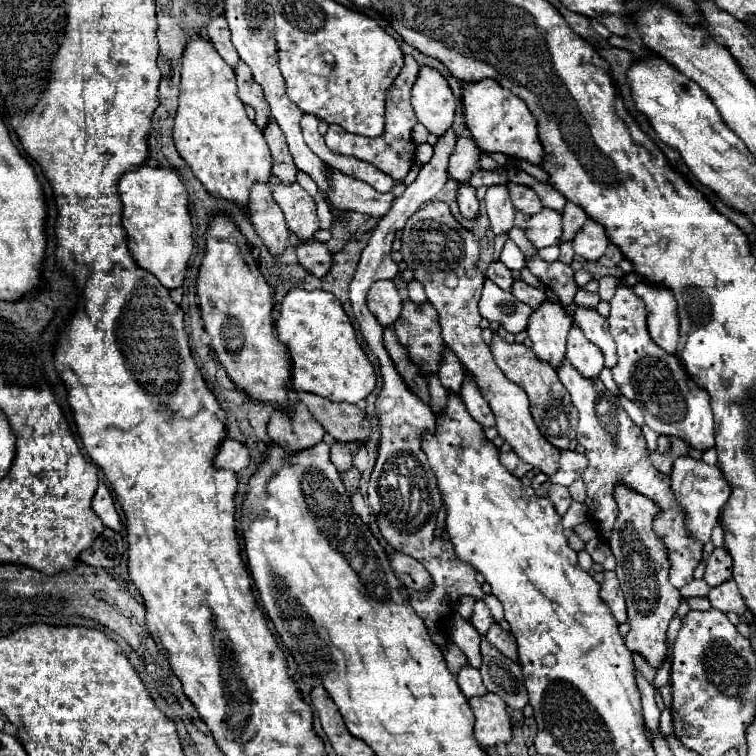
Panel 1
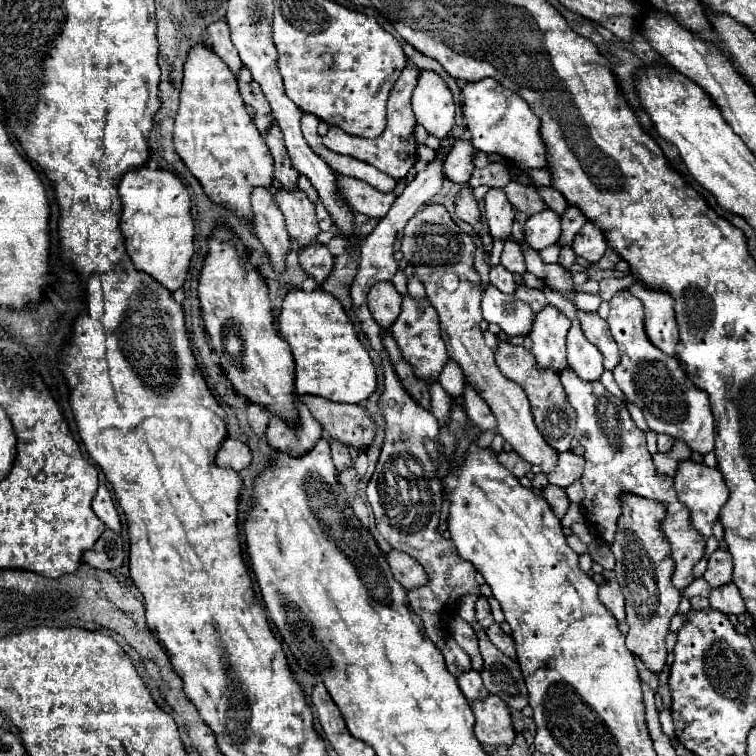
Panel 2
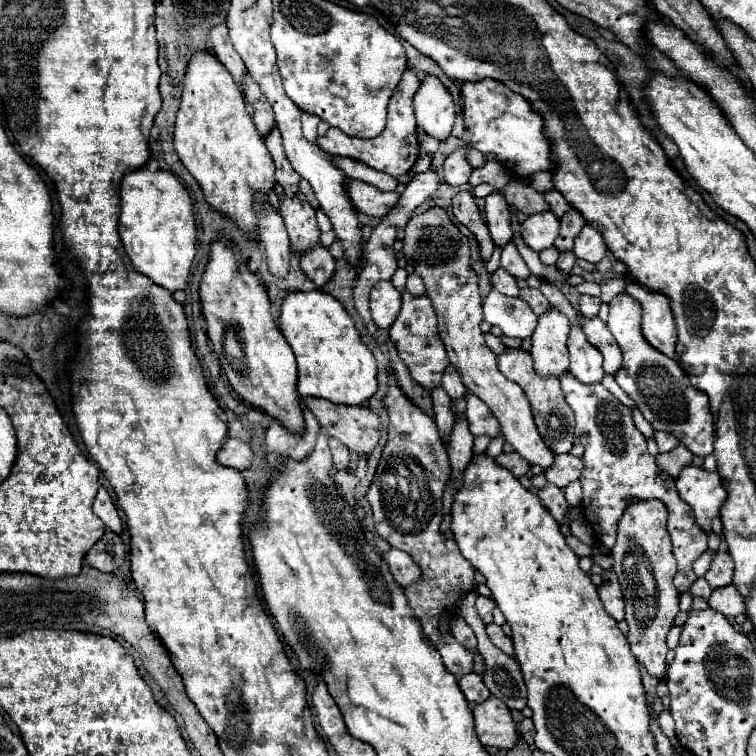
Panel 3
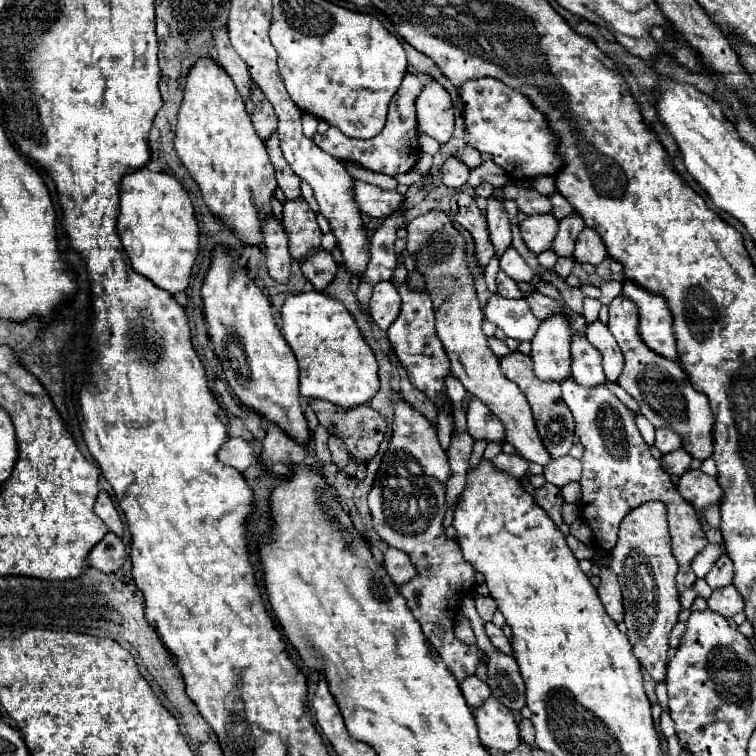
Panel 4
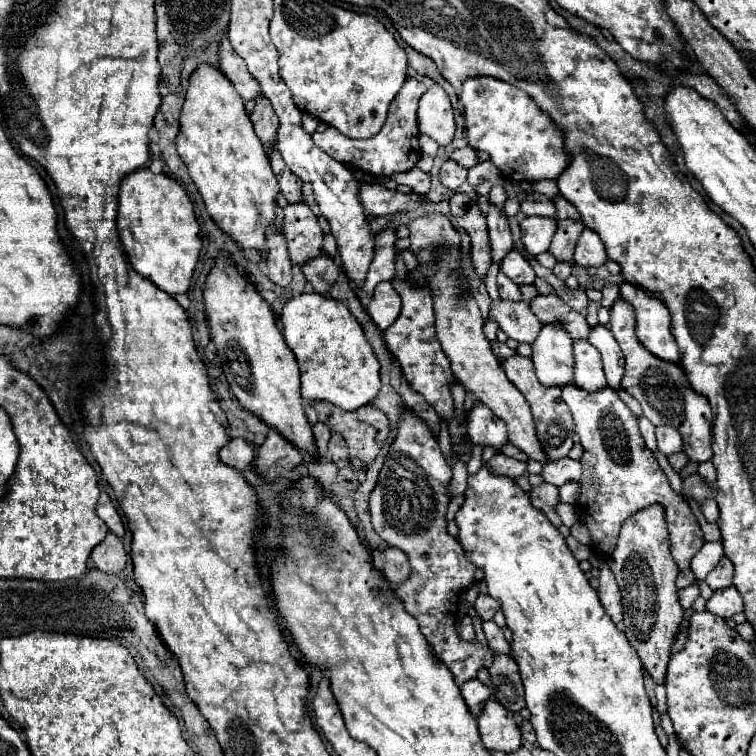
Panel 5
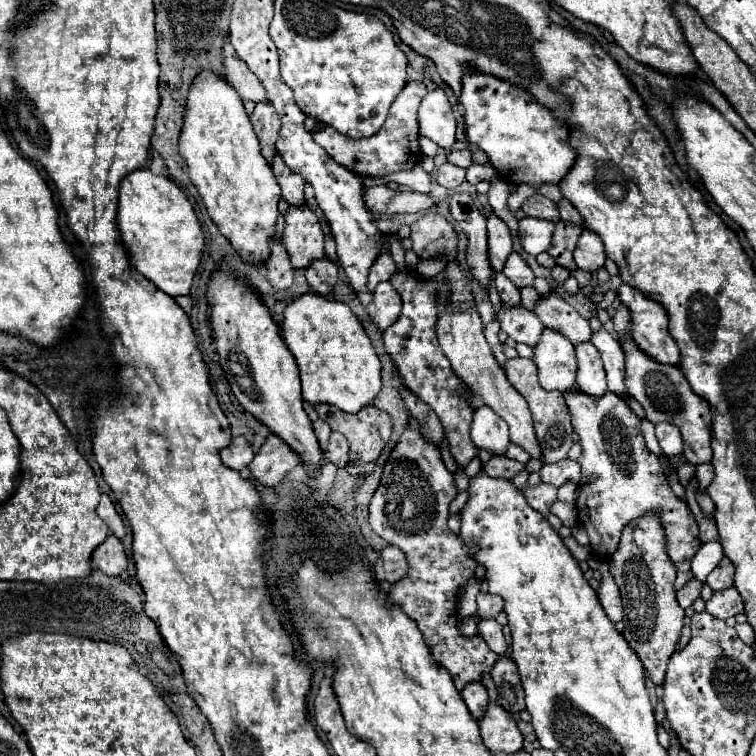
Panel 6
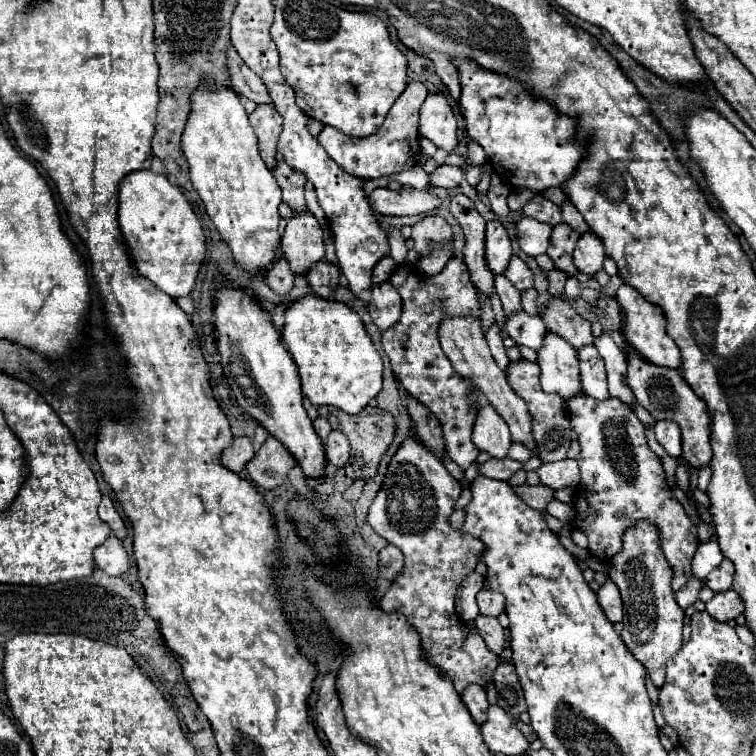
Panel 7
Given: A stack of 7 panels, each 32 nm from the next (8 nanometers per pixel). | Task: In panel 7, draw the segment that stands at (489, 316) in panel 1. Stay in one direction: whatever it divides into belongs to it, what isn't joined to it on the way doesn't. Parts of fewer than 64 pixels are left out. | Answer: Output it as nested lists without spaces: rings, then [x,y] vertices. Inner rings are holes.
[[[516,312],[514,316],[508,316],[504,332],[510,338],[514,338],[516,344],[536,350],[536,348],[540,348],[540,344],[544,344],[544,332],[548,332],[548,330],[544,328],[544,320],[540,320],[538,316],[530,316],[526,312]]]

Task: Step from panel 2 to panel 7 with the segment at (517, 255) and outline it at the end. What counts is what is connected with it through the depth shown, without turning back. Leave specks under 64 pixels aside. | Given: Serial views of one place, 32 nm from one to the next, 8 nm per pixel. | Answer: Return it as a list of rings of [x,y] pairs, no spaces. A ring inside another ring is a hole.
[[[512,256],[504,276],[512,282],[512,286],[516,286],[520,292],[524,290],[530,290],[534,288],[534,274],[530,272],[530,268],[518,258],[518,256]]]

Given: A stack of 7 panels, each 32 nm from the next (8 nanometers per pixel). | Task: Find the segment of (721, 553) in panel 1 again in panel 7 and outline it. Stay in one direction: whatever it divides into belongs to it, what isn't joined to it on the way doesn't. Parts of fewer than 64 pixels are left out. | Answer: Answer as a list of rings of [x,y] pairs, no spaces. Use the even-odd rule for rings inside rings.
[[[724,558],[722,564],[706,576],[704,584],[714,592],[724,592],[732,586],[732,578],[734,578],[734,564],[728,558]]]

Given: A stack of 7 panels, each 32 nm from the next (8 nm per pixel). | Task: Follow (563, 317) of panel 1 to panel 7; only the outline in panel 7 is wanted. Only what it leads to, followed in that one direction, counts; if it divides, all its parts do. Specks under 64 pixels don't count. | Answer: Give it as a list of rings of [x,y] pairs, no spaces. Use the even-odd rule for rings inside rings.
[[[550,332],[546,334],[544,346],[538,350],[538,366],[542,370],[540,382],[542,382],[542,390],[544,392],[554,392],[554,394],[562,396],[564,400],[570,400],[570,398],[582,394],[576,350],[564,338],[560,338],[558,334],[550,334]]]

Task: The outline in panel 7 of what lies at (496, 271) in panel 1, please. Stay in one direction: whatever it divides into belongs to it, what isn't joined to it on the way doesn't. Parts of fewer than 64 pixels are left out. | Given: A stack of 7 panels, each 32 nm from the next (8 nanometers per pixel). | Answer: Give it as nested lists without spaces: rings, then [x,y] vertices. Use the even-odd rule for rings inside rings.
[[[496,276],[496,294],[502,302],[502,308],[508,316],[512,316],[516,310],[522,310],[520,304],[520,292],[510,284],[510,280],[506,276]]]

